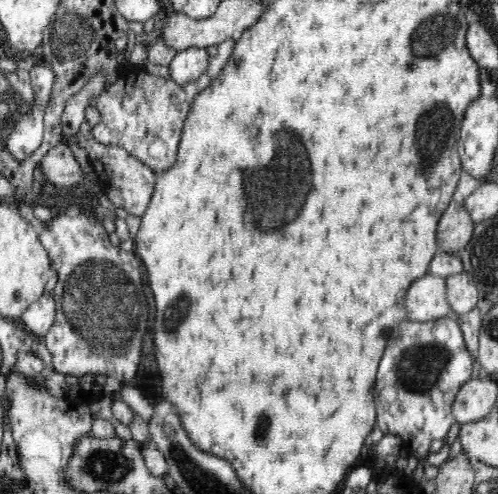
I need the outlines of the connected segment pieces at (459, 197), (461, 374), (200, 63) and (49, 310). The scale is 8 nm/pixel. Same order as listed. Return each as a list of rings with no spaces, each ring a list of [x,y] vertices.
[[[463,169],[452,200],[437,224],[437,246],[442,252],[457,254],[470,242],[475,223],[466,210],[464,201],[481,183],[481,180],[472,177],[466,169]]]
[[[442,317],[433,321],[416,322],[404,320],[399,324],[396,336],[388,344],[384,358],[378,368],[378,380],[374,388],[378,426],[385,435],[402,438],[414,450],[416,459],[430,455],[430,445],[434,440],[445,440],[455,417],[452,406],[463,384],[472,376],[472,357],[465,345],[459,320]]]
[[[188,47],[178,51],[168,65],[170,80],[178,84],[198,81],[206,72],[208,60],[204,47]]]
[[[52,291],[42,293],[40,298],[37,298],[26,311],[20,316],[21,326],[36,335],[43,338],[54,324],[56,311],[54,310],[54,297]]]

